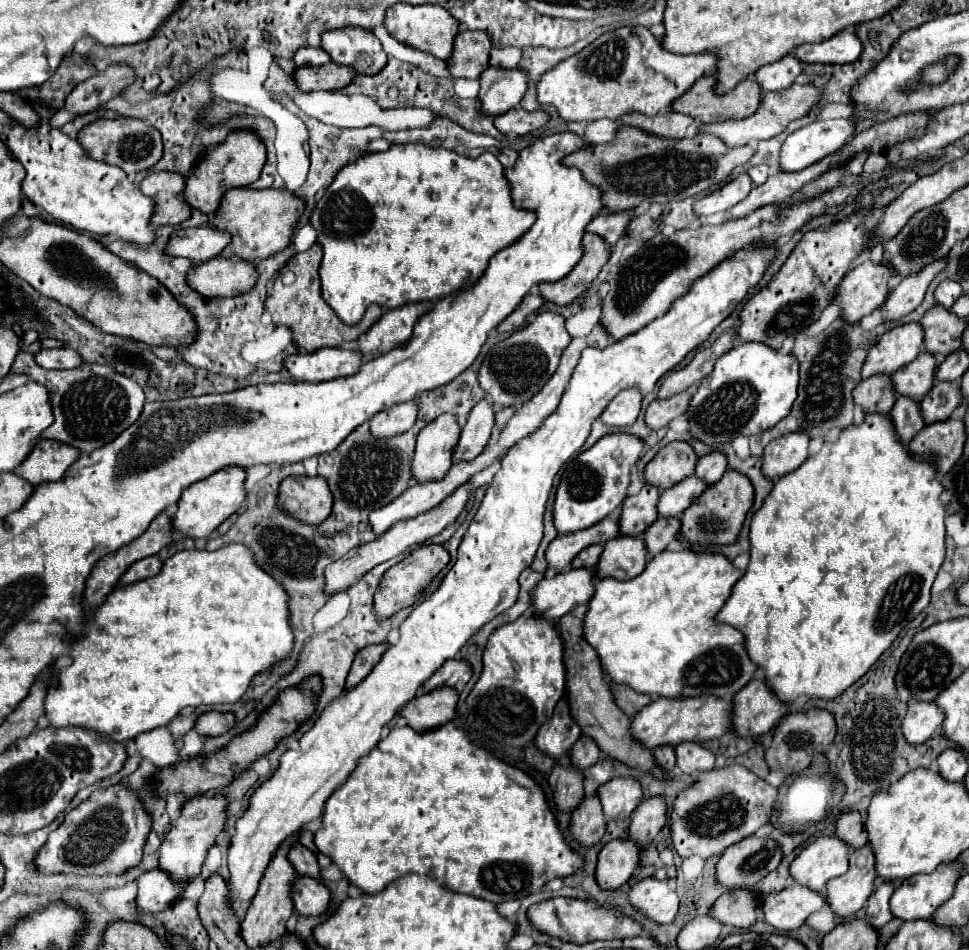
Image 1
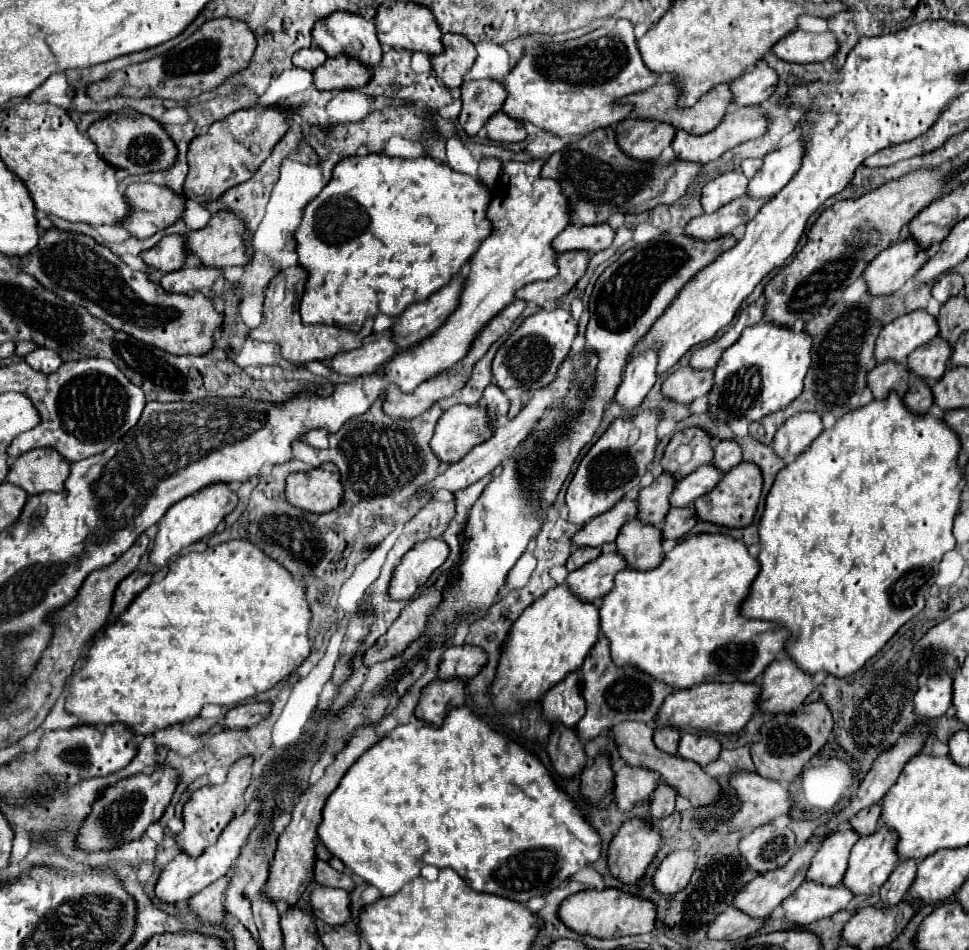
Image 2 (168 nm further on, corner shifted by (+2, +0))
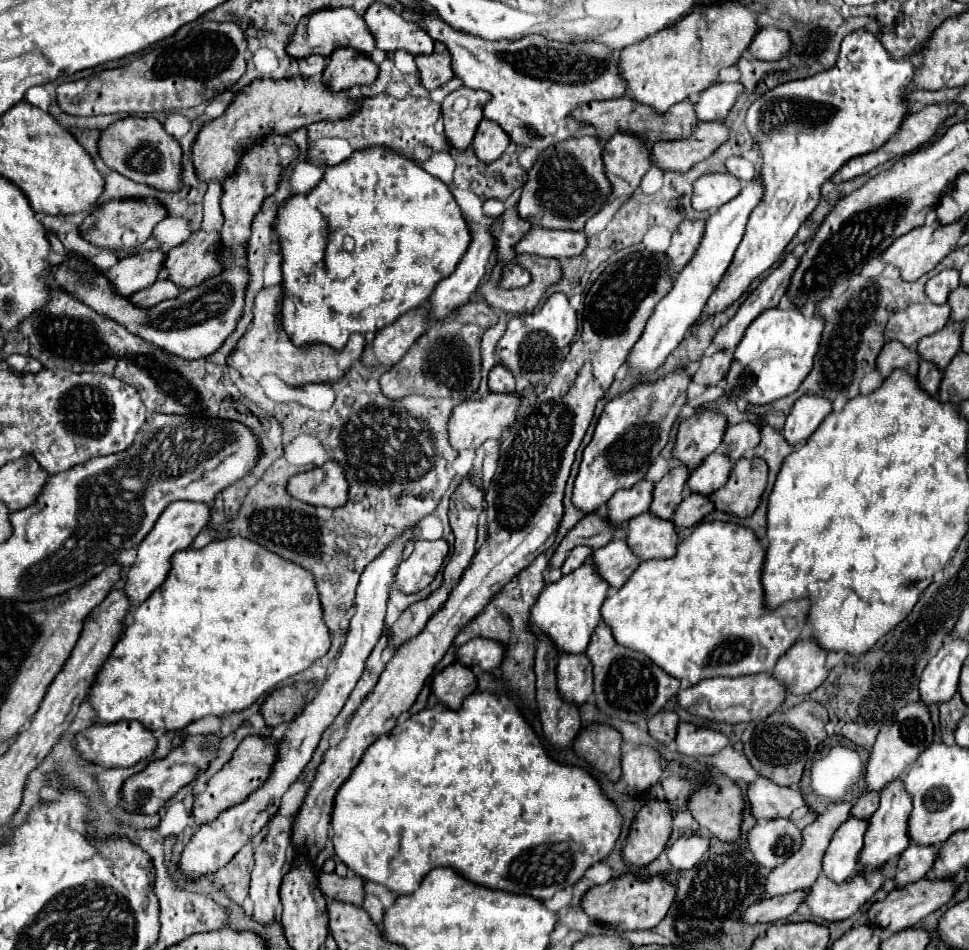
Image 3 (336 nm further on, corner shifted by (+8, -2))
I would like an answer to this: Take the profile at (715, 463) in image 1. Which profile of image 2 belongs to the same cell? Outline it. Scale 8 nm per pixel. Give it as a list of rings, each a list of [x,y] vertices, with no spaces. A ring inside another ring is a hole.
[[[725,439],[725,441],[719,441],[715,445],[715,459],[713,463],[723,471],[727,473],[731,467],[735,467],[737,463],[743,461],[743,455],[741,455],[741,445],[735,441],[735,439]]]

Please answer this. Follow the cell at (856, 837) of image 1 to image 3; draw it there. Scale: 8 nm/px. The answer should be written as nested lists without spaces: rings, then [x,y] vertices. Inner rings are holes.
[[[861,795],[855,803],[855,807],[851,809],[851,815],[855,819],[863,819],[867,821],[879,807],[879,795]]]

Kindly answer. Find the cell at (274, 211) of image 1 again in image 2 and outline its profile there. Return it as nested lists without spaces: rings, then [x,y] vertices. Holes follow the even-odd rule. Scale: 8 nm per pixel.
[[[219,211],[219,213],[211,215],[205,229],[187,233],[185,247],[187,247],[187,255],[195,257],[199,265],[217,267],[217,269],[235,267],[235,265],[245,267],[251,261],[253,253],[255,253],[253,245],[251,245],[251,237],[249,237],[245,225],[243,225],[243,221],[239,217],[235,217],[233,213],[229,213],[229,211]]]

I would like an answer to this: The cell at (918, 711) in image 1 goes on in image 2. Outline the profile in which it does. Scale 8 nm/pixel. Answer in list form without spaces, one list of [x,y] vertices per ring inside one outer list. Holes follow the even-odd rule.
[[[949,673],[933,675],[921,683],[913,699],[915,713],[925,721],[937,719],[947,713],[951,697],[953,697],[953,677]]]

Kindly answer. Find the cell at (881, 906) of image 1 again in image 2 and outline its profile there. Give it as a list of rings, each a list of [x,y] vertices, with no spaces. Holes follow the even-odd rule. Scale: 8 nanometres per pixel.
[[[905,859],[905,861],[897,863],[895,871],[885,881],[885,885],[881,885],[881,891],[879,891],[883,907],[897,905],[899,901],[903,901],[903,897],[907,897],[907,891],[915,879],[915,871],[917,871],[915,859]]]

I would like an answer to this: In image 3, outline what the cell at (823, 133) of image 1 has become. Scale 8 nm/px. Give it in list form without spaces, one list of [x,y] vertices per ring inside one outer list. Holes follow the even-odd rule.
[[[755,177],[745,183],[741,193],[731,203],[723,205],[717,213],[713,213],[707,219],[707,227],[705,227],[705,235],[699,245],[699,251],[685,265],[685,269],[675,277],[673,289],[655,305],[655,311],[647,321],[647,327],[641,339],[631,349],[627,369],[633,377],[643,377],[657,371],[665,363],[667,355],[685,339],[685,333],[689,331],[689,327],[701,317],[701,309],[705,307],[709,295],[713,293],[713,289],[717,287],[717,283],[721,281],[723,273],[727,271],[733,259],[733,253],[745,233],[749,213],[755,209],[755,205],[759,205],[761,199],[763,199],[763,181]]]

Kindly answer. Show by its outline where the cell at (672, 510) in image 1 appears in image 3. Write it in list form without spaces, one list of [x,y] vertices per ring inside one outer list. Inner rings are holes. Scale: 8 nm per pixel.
[[[711,453],[695,471],[691,471],[687,479],[687,489],[689,493],[711,495],[727,481],[729,471],[731,459],[727,459],[723,453]]]

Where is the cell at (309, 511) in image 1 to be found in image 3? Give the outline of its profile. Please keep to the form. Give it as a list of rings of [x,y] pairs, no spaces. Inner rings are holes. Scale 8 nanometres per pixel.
[[[327,461],[321,467],[293,475],[287,483],[287,493],[313,507],[337,509],[347,503],[347,481],[339,463]]]

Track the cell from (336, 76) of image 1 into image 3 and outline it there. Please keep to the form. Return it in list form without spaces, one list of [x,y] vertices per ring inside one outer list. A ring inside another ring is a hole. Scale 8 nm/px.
[[[343,47],[329,55],[327,69],[323,71],[321,83],[329,91],[347,91],[353,85],[371,85],[377,79],[379,67],[363,53]]]

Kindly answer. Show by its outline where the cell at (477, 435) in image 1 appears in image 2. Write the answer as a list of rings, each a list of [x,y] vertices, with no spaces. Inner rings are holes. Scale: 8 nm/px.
[[[489,385],[483,393],[483,401],[485,401],[485,407],[489,411],[489,417],[491,417],[491,425],[495,427],[497,423],[497,417],[499,413],[507,413],[509,411],[509,399],[505,395],[503,389],[499,389],[497,385]]]

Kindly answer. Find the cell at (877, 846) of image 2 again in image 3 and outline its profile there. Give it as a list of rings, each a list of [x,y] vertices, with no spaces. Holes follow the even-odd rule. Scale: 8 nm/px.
[[[897,779],[881,791],[881,807],[873,813],[865,833],[865,845],[859,851],[859,869],[867,869],[867,867],[881,869],[883,865],[899,857],[909,847],[909,837],[907,837],[909,813],[911,813],[911,797],[905,793],[903,783]]]

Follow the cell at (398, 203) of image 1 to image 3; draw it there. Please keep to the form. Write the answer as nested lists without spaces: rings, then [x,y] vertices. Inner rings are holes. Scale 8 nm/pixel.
[[[367,147],[363,151],[355,151],[353,157],[349,157],[347,161],[339,163],[339,165],[333,165],[325,171],[325,177],[323,181],[319,181],[319,185],[307,193],[305,197],[291,197],[287,199],[281,209],[279,209],[279,215],[277,215],[277,221],[275,221],[275,229],[277,229],[277,235],[279,235],[279,243],[281,243],[281,251],[283,251],[283,289],[285,289],[285,299],[283,299],[283,311],[281,311],[281,317],[283,317],[283,327],[287,331],[287,335],[291,337],[291,341],[295,345],[309,345],[309,343],[327,343],[335,349],[341,349],[349,335],[351,333],[375,333],[377,329],[383,329],[385,325],[393,323],[397,317],[401,317],[403,313],[411,311],[411,309],[417,309],[421,307],[431,291],[435,289],[435,285],[445,279],[459,263],[459,259],[463,257],[463,253],[467,251],[469,247],[469,241],[471,241],[471,233],[469,233],[469,227],[463,219],[463,213],[455,201],[455,197],[451,195],[449,187],[429,175],[423,167],[419,167],[417,163],[413,163],[411,159],[387,149],[387,147]],[[351,235],[353,241],[355,241],[355,249],[353,251],[345,251],[343,249],[343,239]]]

